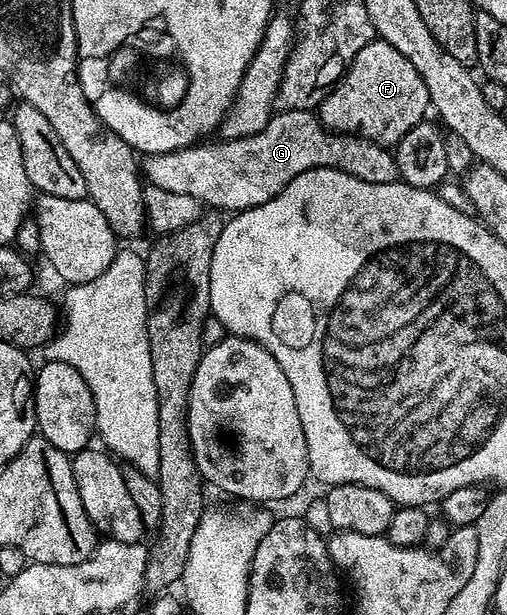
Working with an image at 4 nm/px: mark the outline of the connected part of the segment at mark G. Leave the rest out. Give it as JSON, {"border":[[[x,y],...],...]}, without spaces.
{"border":[[[282,111],[273,114],[266,129],[258,133],[241,139],[212,142],[201,141],[191,147],[183,147],[170,153],[143,156],[143,178],[153,187],[167,189],[169,193],[186,193],[197,199],[205,208],[215,209],[221,213],[239,213],[262,205],[270,201],[270,197],[277,195],[283,187],[290,185],[294,177],[319,167],[329,167],[350,177],[358,177],[358,181],[370,181],[374,185],[386,185],[400,179],[395,154],[389,148],[372,143],[369,139],[362,139],[358,135],[342,135],[327,131],[312,111]]]}

